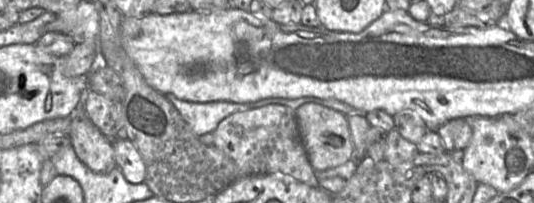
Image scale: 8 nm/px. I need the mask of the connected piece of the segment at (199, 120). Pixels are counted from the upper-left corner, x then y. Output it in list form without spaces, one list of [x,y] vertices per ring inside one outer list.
[[[165,94],[167,99],[175,106],[183,120],[188,124],[191,131],[197,136],[213,133],[219,123],[235,112],[242,112],[266,105],[279,104],[293,109],[294,111],[303,104],[315,103],[334,109],[348,115],[366,114],[351,105],[336,99],[321,99],[317,97],[301,97],[296,99],[266,98],[256,102],[233,103],[228,101],[191,102],[177,98],[172,94]]]

